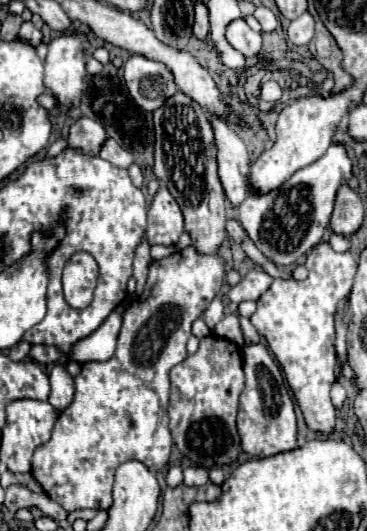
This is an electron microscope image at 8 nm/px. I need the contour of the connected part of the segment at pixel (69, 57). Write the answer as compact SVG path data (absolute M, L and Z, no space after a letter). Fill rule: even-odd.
M74 31L62 33L48 43L48 57L44 63L44 85L56 97L58 105L80 105L82 79L86 73L84 51L88 49L88 37Z

